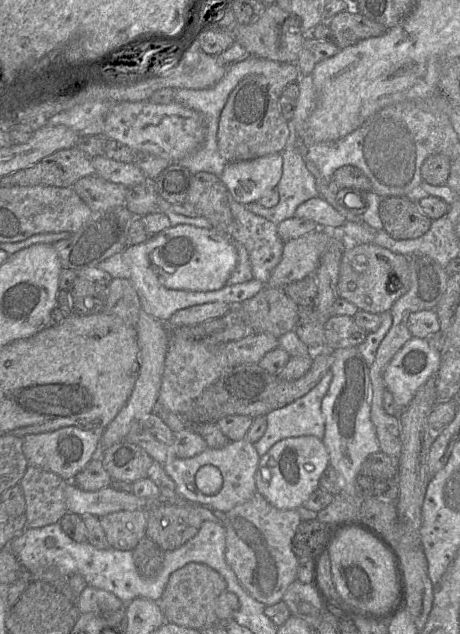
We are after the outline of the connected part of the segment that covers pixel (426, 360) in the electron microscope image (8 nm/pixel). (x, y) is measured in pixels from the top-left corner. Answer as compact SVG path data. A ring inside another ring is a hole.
M412 337L393 356L383 372L383 380L398 410L403 411L418 389L435 376L441 362L440 352L417 337Z

